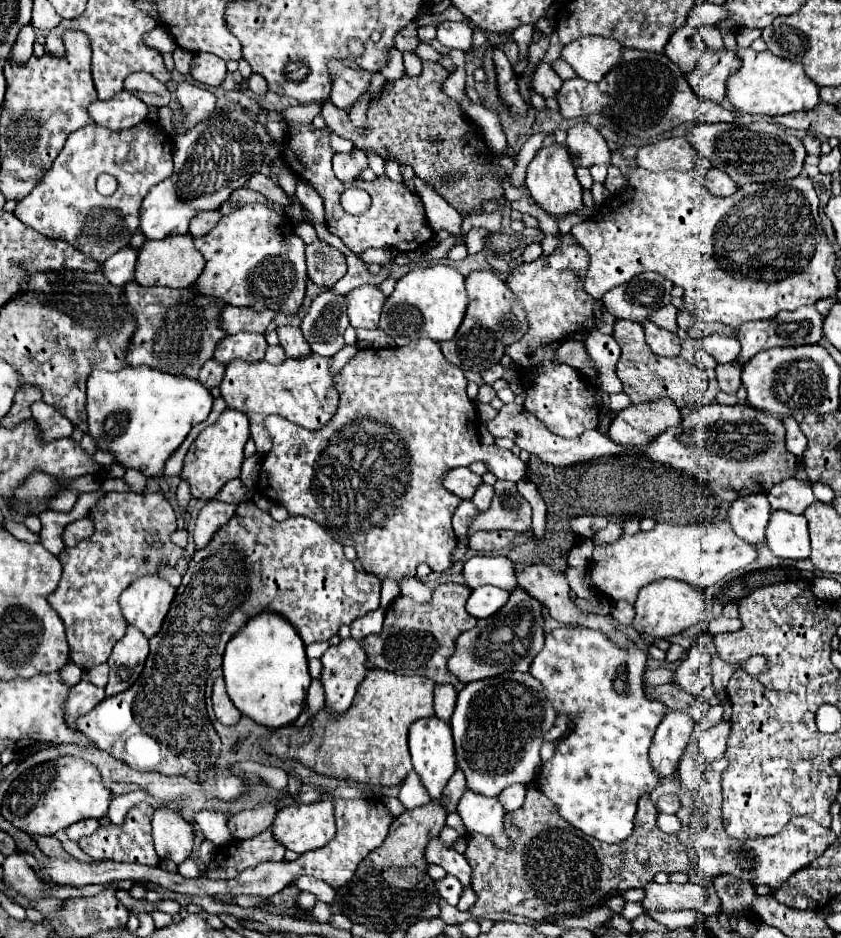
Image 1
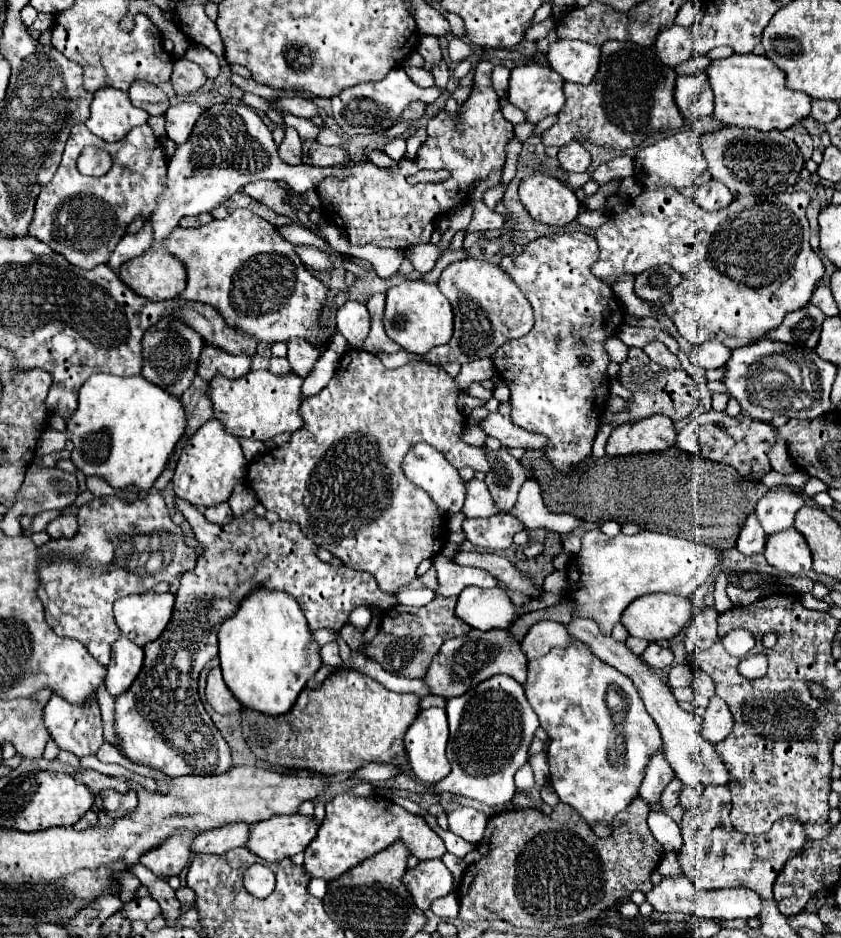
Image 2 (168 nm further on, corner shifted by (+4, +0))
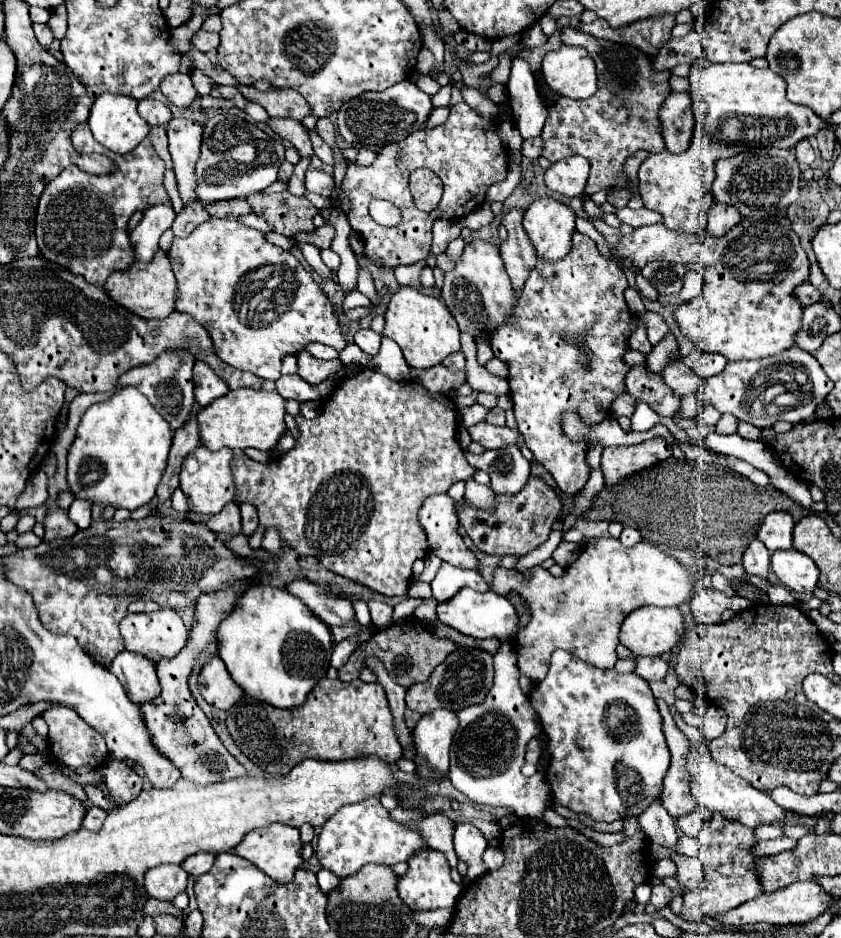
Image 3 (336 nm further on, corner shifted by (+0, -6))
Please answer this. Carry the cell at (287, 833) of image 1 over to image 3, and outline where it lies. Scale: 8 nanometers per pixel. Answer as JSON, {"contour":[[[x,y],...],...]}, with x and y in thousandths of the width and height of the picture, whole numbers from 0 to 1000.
{"contour":[[[325,877],[325,880],[317,880],[315,884],[306,884],[306,886],[298,886],[296,890],[291,890],[291,894],[287,894],[287,899],[277,905],[277,909],[298,918],[306,926],[310,926],[315,933],[320,933],[329,941],[344,941],[344,939],[348,939],[351,929],[360,920],[358,903],[360,903],[360,899],[356,894],[356,884],[334,880],[334,877]]]}

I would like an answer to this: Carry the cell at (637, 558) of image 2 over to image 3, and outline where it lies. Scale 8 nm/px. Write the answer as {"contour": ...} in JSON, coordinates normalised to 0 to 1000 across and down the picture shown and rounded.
{"contour":[[[710,575],[707,581],[700,581],[696,587],[691,587],[688,596],[681,598],[667,615],[658,615],[650,607],[646,604],[634,604],[631,617],[627,617],[622,611],[612,607],[591,607],[586,611],[586,622],[584,628],[593,634],[603,634],[605,630],[615,630],[631,647],[631,662],[624,671],[615,675],[615,711],[617,715],[629,722],[634,728],[641,728],[650,720],[653,703],[660,692],[672,692],[679,698],[712,711],[712,713],[729,713],[734,698],[731,690],[736,688],[736,668],[741,660],[755,651],[757,647],[765,645],[781,645],[781,647],[807,647],[812,641],[822,639],[824,626],[826,626],[826,615],[824,611],[795,594],[791,587],[772,581],[772,579],[757,579],[755,583],[746,585],[736,579],[736,575]]]}

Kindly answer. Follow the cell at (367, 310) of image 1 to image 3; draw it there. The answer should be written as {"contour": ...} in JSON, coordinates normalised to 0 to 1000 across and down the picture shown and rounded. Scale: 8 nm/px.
{"contour":[[[429,351],[422,355],[422,366],[427,368],[427,372],[436,378],[448,378],[451,368],[453,368],[453,357],[441,353],[441,351]]]}

